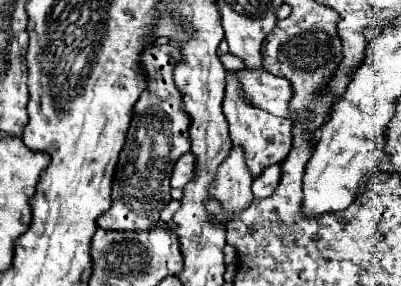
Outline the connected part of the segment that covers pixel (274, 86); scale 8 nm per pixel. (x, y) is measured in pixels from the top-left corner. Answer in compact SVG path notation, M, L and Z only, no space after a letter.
M244 69L244 71L238 71L238 77L246 93L246 99L252 105L278 117L290 117L292 85L286 77L270 75L264 69L258 69L258 71Z

